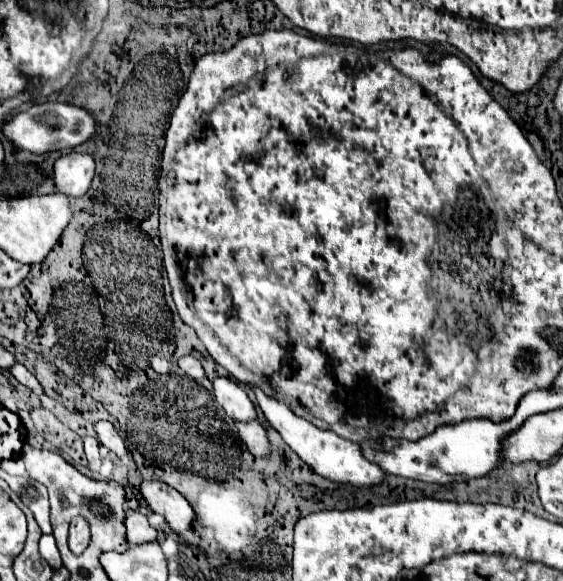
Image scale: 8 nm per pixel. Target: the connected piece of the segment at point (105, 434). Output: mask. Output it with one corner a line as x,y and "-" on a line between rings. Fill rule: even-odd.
98,421
94,427
96,427
98,439
100,439
100,443
102,443
102,445
106,445
108,449
112,449
118,457
128,455
128,449
126,449
124,439
118,435
116,427
114,427
110,421

